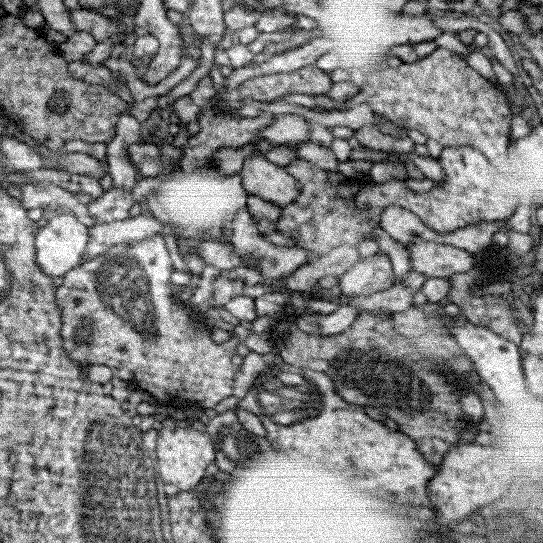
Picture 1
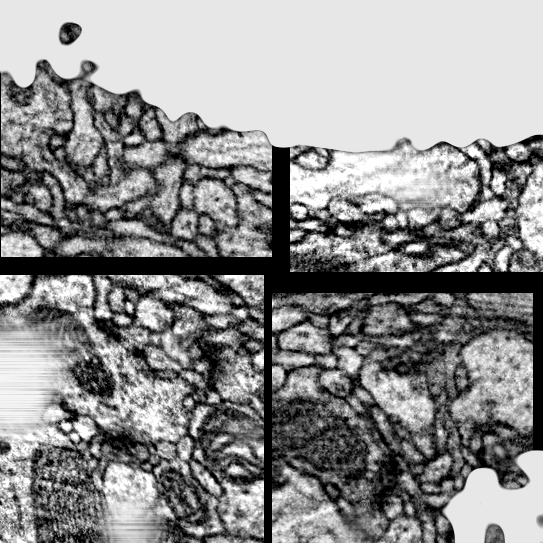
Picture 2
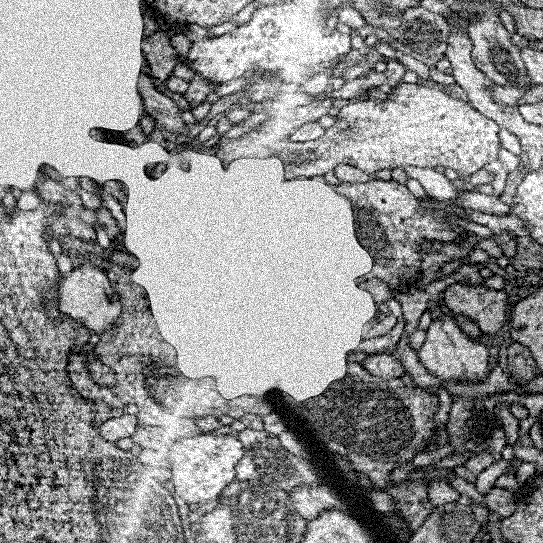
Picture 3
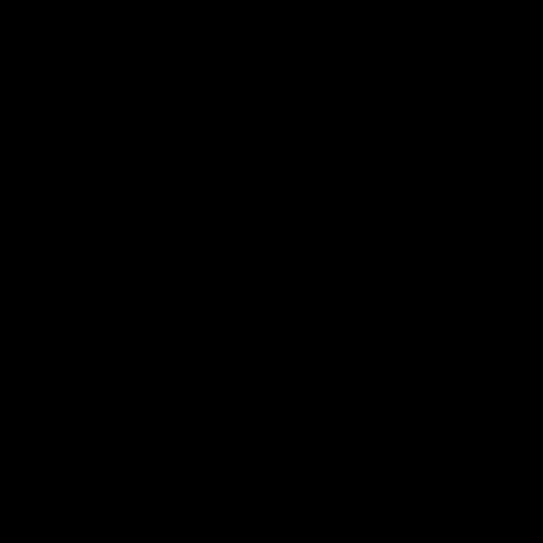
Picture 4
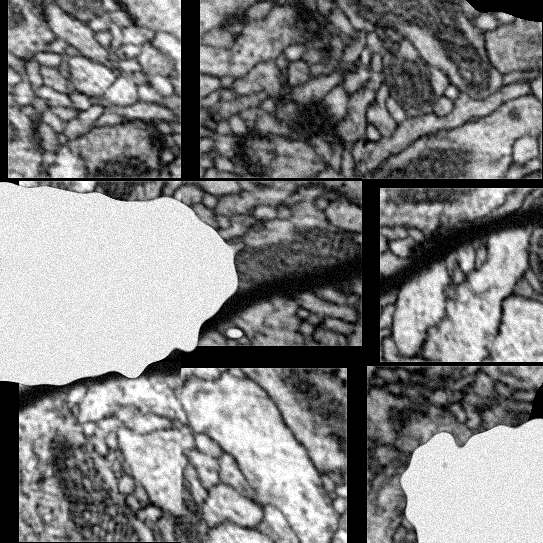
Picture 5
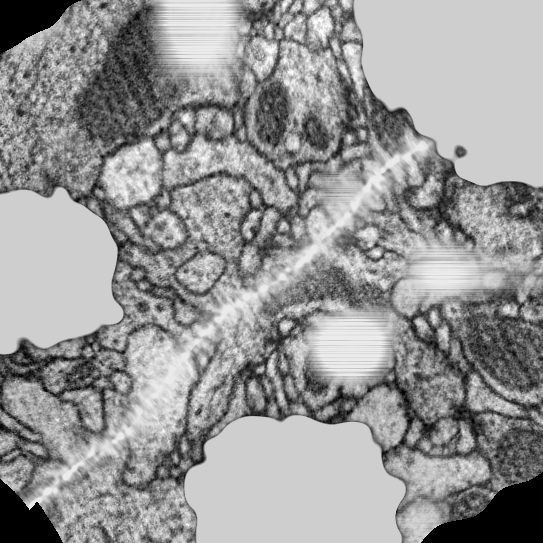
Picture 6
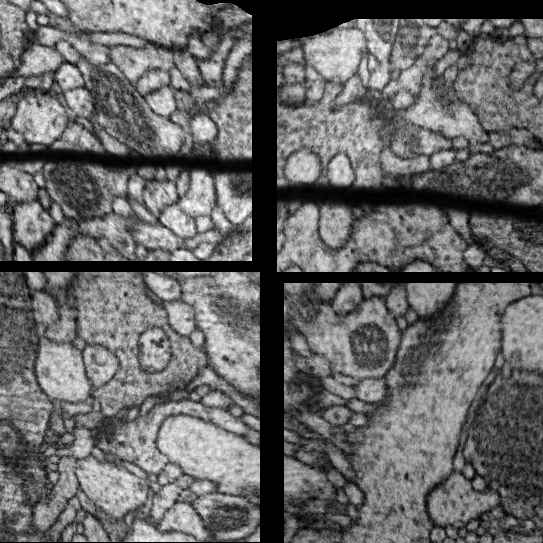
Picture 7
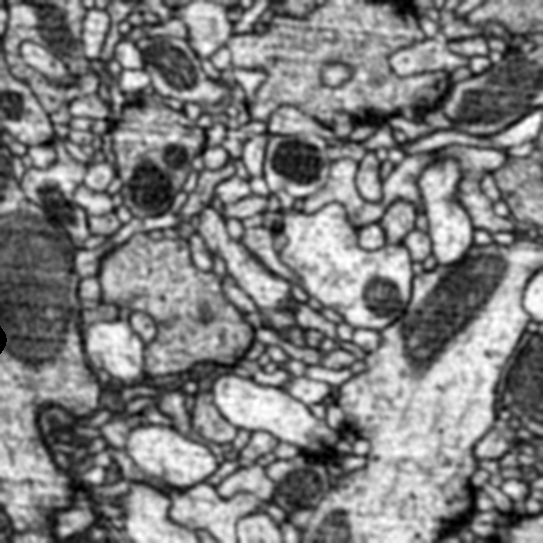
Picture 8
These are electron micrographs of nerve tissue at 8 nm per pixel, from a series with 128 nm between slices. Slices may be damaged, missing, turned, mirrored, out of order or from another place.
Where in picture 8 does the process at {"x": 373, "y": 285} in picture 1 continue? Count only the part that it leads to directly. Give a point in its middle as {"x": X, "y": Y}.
{"x": 371, "y": 290}

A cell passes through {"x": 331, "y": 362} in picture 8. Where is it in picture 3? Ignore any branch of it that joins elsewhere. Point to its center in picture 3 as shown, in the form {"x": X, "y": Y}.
{"x": 382, "y": 365}

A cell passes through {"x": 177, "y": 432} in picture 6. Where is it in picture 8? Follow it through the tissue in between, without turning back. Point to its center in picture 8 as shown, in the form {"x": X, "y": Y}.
{"x": 259, "y": 409}

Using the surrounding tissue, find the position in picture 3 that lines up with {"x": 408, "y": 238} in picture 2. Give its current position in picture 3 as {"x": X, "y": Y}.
{"x": 422, "y": 206}

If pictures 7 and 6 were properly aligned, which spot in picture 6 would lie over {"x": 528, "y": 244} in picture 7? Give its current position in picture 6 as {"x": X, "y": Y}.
{"x": 495, "y": 461}

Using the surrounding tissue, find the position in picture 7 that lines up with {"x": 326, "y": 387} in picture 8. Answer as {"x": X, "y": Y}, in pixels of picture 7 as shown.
{"x": 310, "y": 435}

